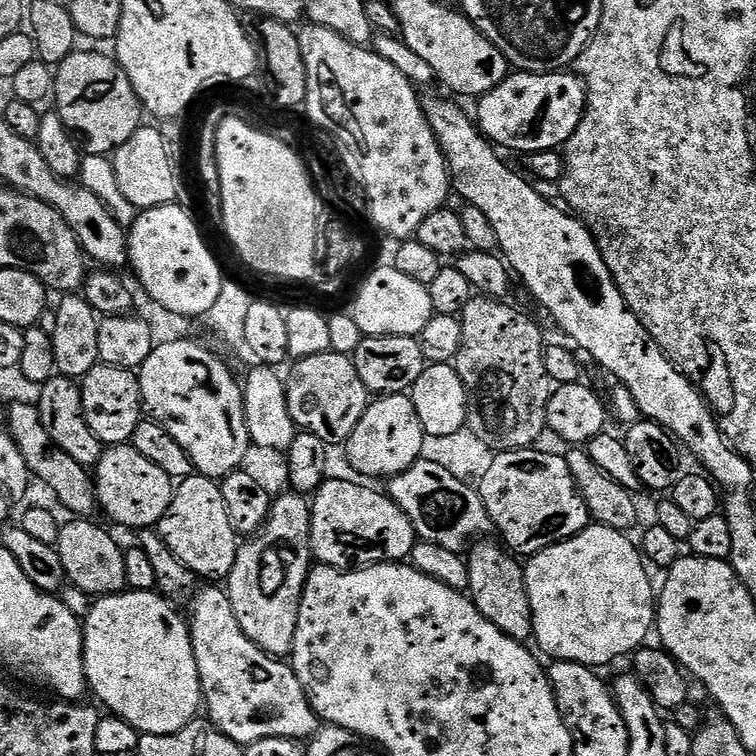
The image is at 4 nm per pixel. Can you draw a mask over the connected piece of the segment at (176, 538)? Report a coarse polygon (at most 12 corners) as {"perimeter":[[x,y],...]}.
{"perimeter":[[179,481],[158,531],[189,572],[227,581],[238,533],[220,484]]}

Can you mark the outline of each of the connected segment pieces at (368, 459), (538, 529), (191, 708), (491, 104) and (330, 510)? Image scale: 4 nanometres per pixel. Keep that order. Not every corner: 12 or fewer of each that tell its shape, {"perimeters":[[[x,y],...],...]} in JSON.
{"perimeters":[[[411,395],[369,403],[346,445],[353,470],[391,478],[421,459]],[[495,453],[478,485],[520,558],[590,524],[564,456]],[[159,591],[82,620],[91,695],[137,732],[202,708],[185,617]],[[516,70],[474,119],[501,149],[560,150],[584,113],[575,71]],[[325,479],[313,557],[348,570],[407,561],[418,537],[383,491]]]}

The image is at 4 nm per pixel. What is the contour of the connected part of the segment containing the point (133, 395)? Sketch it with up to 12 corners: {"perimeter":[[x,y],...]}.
{"perimeter":[[96,364],[80,393],[101,444],[127,444],[142,419],[133,369]]}

